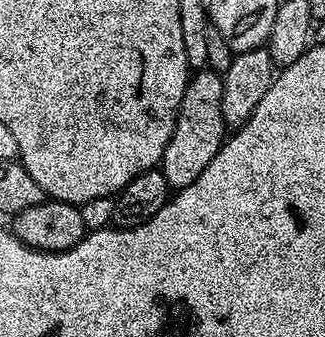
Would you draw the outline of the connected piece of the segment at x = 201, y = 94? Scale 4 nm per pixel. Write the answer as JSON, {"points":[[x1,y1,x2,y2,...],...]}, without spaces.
{"points":[[198,70,188,80,181,107,178,109,173,135,170,136,159,164,168,188,178,191,199,179,223,145,227,126,224,123,224,112,221,111,222,94,222,76,211,70]]}

